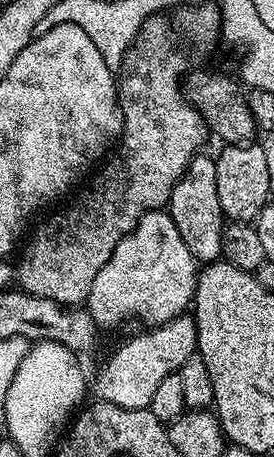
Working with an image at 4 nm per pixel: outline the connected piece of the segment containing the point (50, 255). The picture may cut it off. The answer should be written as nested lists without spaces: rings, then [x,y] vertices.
[[[147,21],[139,30],[136,41],[126,55],[126,75],[123,78],[121,75],[117,83],[118,107],[122,110],[122,137],[117,143],[116,153],[85,183],[86,191],[67,210],[40,223],[34,235],[31,238],[29,235],[21,247],[22,259],[16,262],[16,282],[32,296],[52,300],[61,306],[81,307],[92,292],[96,272],[108,264],[120,240],[134,231],[145,214],[161,210],[169,203],[172,188],[176,188],[190,161],[205,147],[202,145],[208,139],[206,121],[198,109],[186,101],[184,93],[184,75],[188,70],[186,54],[178,47],[177,32],[158,21]]]

